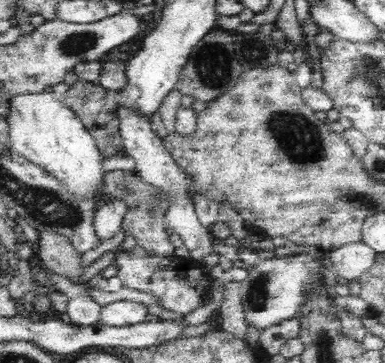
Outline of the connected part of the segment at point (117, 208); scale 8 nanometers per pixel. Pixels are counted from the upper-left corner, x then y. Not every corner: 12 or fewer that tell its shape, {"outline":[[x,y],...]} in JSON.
{"outline":[[105,197],[94,216],[102,243],[121,231],[129,206]]}

